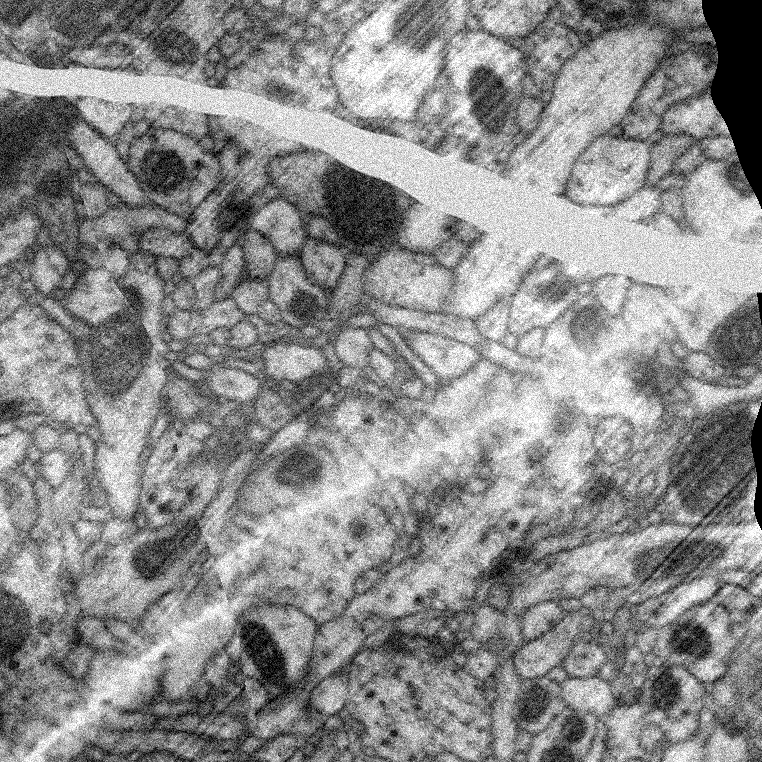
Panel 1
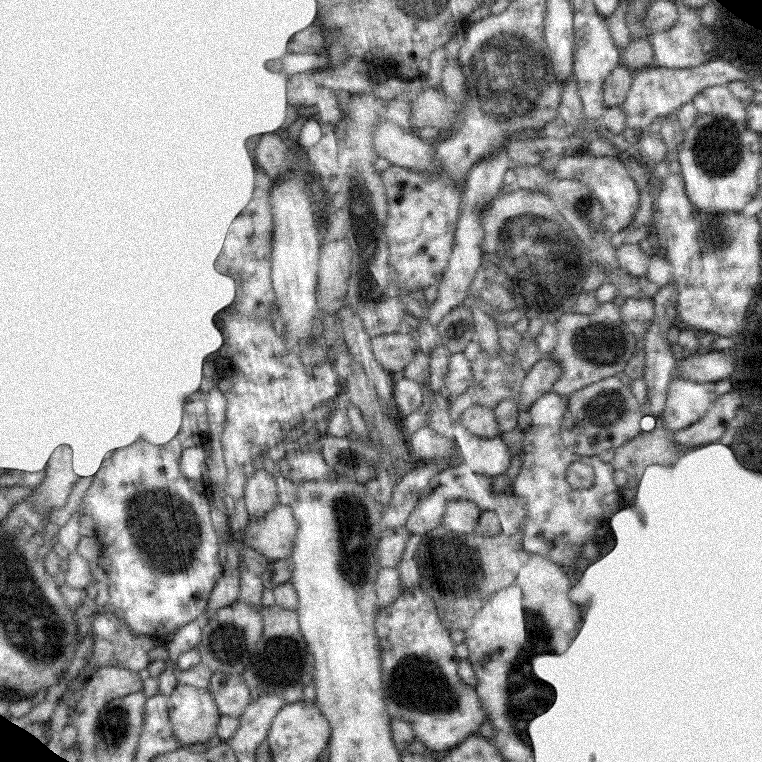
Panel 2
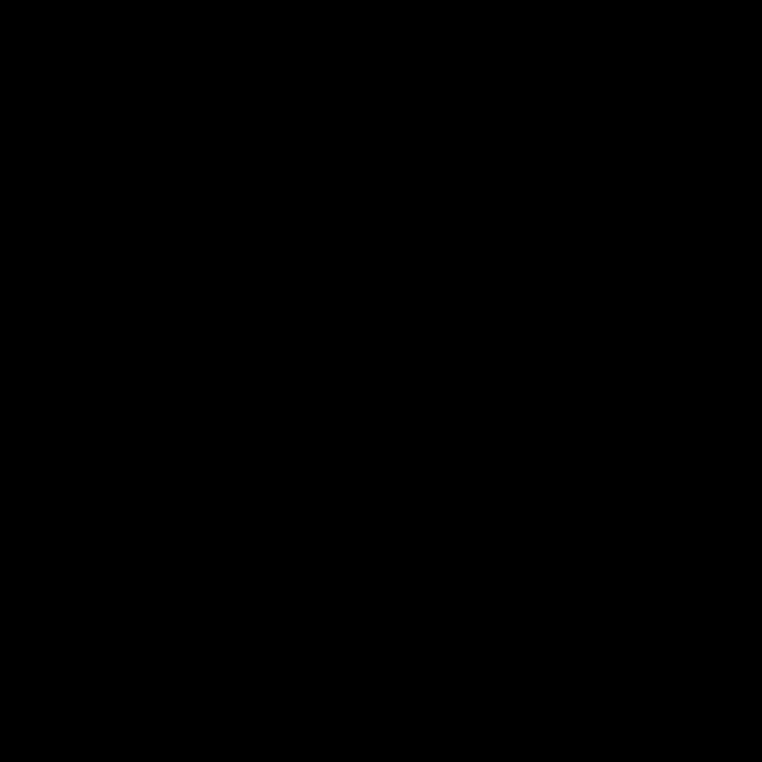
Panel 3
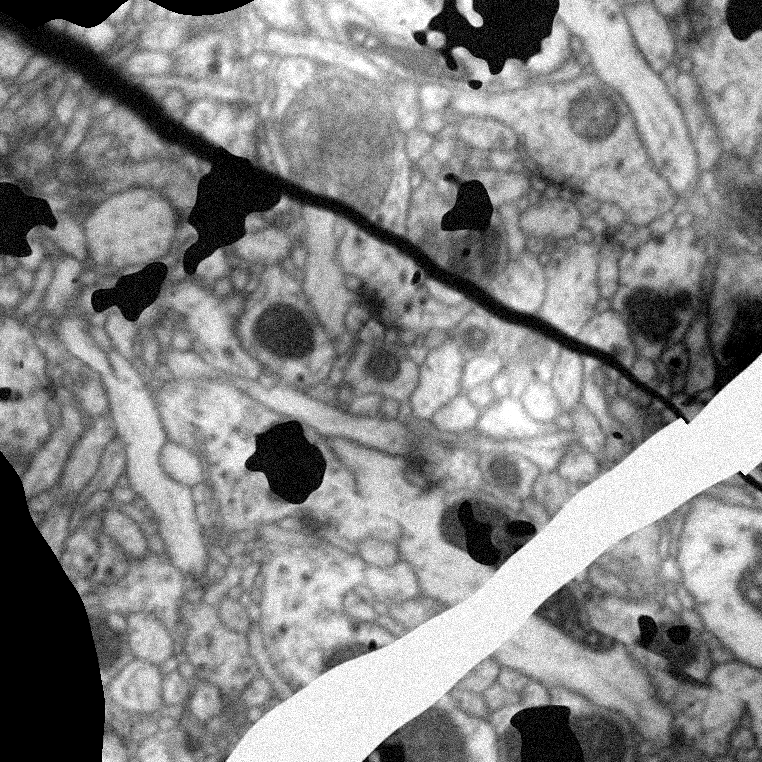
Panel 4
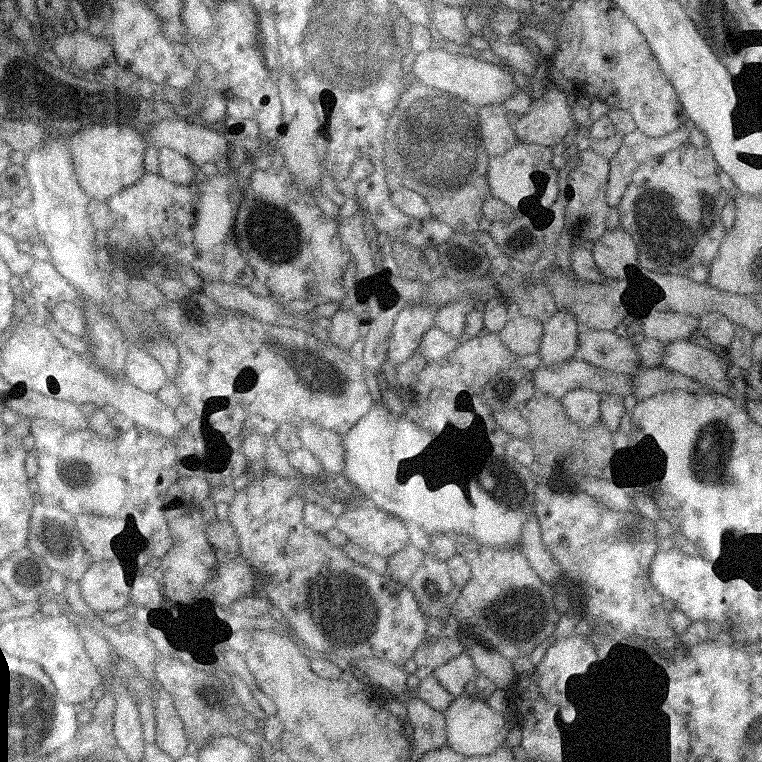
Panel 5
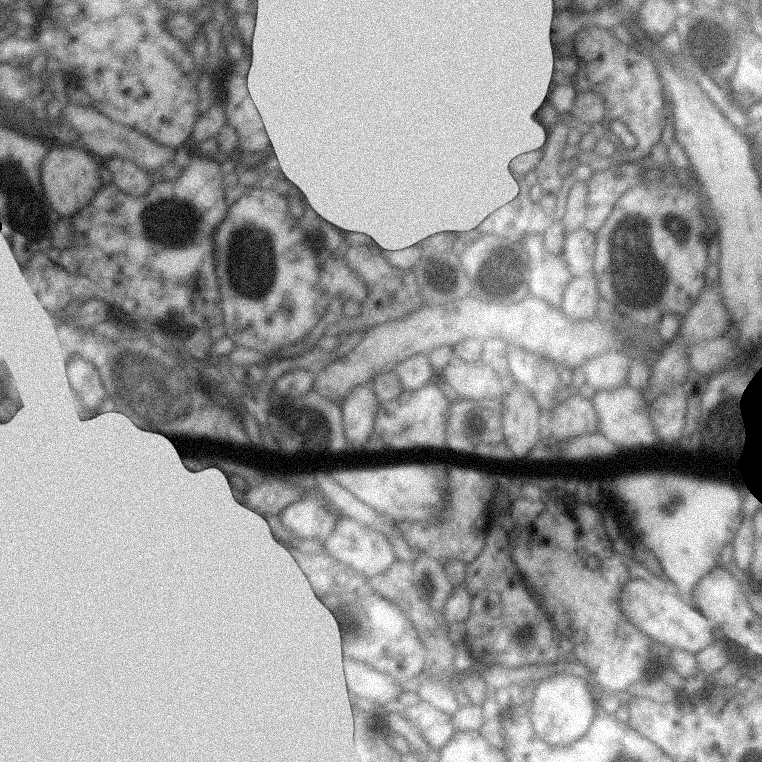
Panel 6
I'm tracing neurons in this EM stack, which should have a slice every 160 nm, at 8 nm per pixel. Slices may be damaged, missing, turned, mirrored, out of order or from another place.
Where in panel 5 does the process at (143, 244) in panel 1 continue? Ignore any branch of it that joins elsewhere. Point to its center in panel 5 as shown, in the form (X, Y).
(560, 334)

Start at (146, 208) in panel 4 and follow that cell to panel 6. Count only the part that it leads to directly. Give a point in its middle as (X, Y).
(71, 178)

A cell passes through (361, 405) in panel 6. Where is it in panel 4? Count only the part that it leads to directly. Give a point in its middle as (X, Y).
(442, 370)

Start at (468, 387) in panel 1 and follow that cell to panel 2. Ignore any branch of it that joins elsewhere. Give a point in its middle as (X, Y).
(261, 498)

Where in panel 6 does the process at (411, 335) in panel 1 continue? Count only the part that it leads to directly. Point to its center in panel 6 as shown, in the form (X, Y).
(371, 553)

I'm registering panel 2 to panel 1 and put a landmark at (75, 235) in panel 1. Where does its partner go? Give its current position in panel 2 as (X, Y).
(651, 310)

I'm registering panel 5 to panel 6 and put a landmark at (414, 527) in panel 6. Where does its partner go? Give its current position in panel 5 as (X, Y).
(414, 509)

